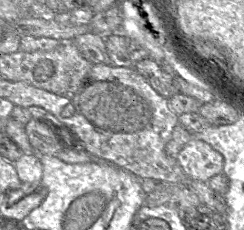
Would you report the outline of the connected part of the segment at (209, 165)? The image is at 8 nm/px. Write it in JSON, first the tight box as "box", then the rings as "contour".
{"box":[177,139,223,182],"contour":[[[191,139],[179,152],[177,161],[183,172],[192,180],[208,182],[213,176],[223,173],[223,156],[202,140]]]}

